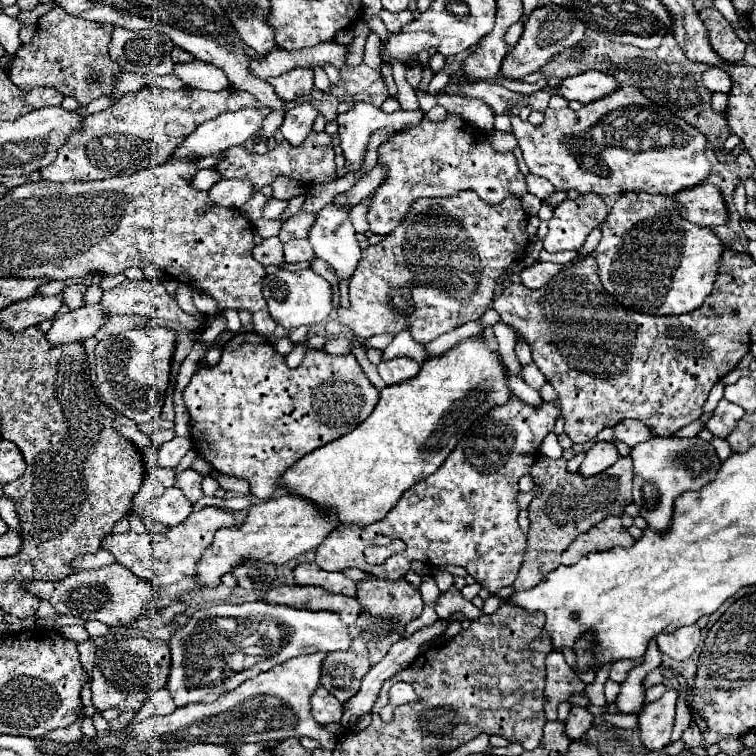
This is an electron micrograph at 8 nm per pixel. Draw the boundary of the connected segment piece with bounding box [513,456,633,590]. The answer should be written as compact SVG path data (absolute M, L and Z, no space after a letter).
M621 456L613 466L597 476L581 476L579 472L567 470L565 458L539 458L531 468L531 478L535 488L541 490L527 508L531 528L527 534L527 550L523 564L513 582L515 590L527 590L539 584L551 570L559 566L561 552L575 540L577 534L587 532L591 526L599 524L609 516L621 516L623 508L631 502L633 484L633 460Z

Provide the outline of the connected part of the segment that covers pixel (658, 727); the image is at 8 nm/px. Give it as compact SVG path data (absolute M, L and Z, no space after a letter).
M669 688L659 700L645 704L639 714L641 740L651 750L661 750L671 742L671 730L675 720L677 690Z

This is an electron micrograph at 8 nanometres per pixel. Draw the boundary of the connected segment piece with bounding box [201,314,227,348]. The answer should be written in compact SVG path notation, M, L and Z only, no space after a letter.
M217 314L215 318L213 318L213 322L209 324L209 328L203 332L203 336L201 336L201 342L205 342L207 344L207 348L209 346L213 346L213 340L223 332L227 328L227 320L221 316L221 314Z

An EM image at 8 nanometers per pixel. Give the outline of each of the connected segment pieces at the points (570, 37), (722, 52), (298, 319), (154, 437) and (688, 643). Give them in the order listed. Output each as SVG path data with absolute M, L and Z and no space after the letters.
M547 4L537 8L525 22L525 32L519 38L519 42L507 52L503 66L501 66L501 76L509 80L521 80L523 76L537 72L541 66L545 66L557 52L563 52L565 48L573 48L583 38L585 24L567 8L557 6L557 4Z
M703 8L699 18L705 22L709 30L711 48L729 64L737 64L745 56L745 42L735 34L731 24L723 18L717 8Z
M311 268L309 270L299 270L299 272L289 272L289 270L279 270L275 274L265 276L263 280L263 298L269 304L271 316L277 320L277 324L285 328L297 328L297 326L311 326L323 322L329 312L331 312L331 284L315 274Z
M171 428L171 430L157 430L155 434L151 434L151 442L153 442L155 448L163 446L165 442L169 442L169 440L173 440L173 438L175 438L175 430L173 430L173 428Z
M697 624L681 626L677 628L677 632L661 632L661 636L657 636L659 650L671 656L673 660L689 658L695 652L699 640L701 640L701 628Z

